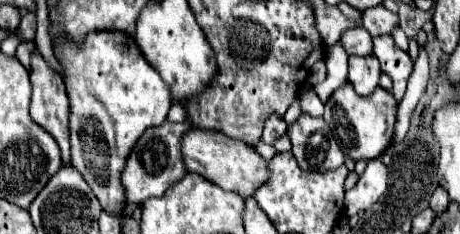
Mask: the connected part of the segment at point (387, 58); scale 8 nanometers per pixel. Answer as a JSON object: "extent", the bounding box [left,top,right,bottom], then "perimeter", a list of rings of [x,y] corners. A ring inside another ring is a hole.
{"extent":[373,36,413,102],"perimeter":[[[391,36],[373,38],[373,54],[379,58],[381,70],[393,78],[393,90],[391,92],[393,92],[393,98],[397,102],[401,102],[405,96],[407,78],[411,76],[411,70],[413,70],[413,62],[411,62],[409,54],[403,52],[393,42]]]}

